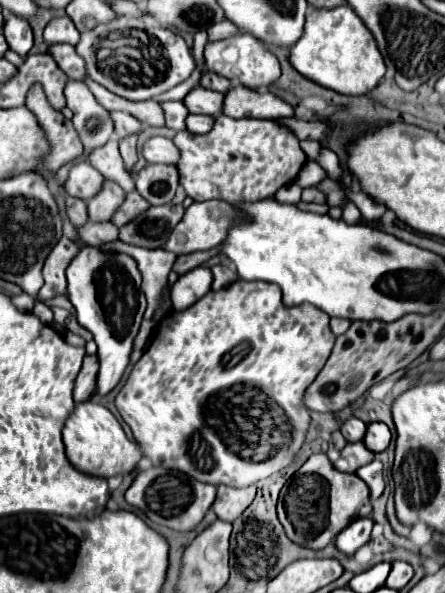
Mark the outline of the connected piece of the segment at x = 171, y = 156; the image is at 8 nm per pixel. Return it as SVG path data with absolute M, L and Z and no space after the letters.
M156 136L150 138L144 144L144 158L148 162L160 162L160 164L178 164L180 160L180 150L176 148L176 144L170 138L164 136Z

